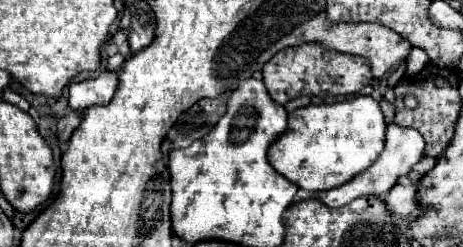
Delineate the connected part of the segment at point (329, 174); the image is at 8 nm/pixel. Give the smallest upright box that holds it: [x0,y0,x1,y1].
[269,97,385,191]

